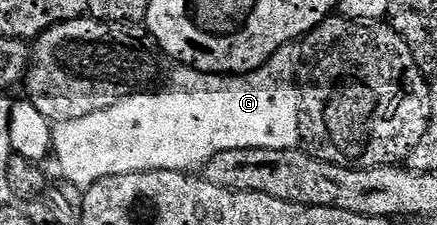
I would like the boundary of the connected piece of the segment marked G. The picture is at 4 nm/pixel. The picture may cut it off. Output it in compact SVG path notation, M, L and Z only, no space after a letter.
M287 45L257 71L227 77L187 70L182 83L171 91L130 95L108 109L80 117L76 121L53 124L52 155L58 158L61 178L85 189L96 181L113 175L131 175L137 171L185 171L205 168L207 161L228 149L280 149L293 151L299 146L300 87L296 76L300 71L300 51Z

